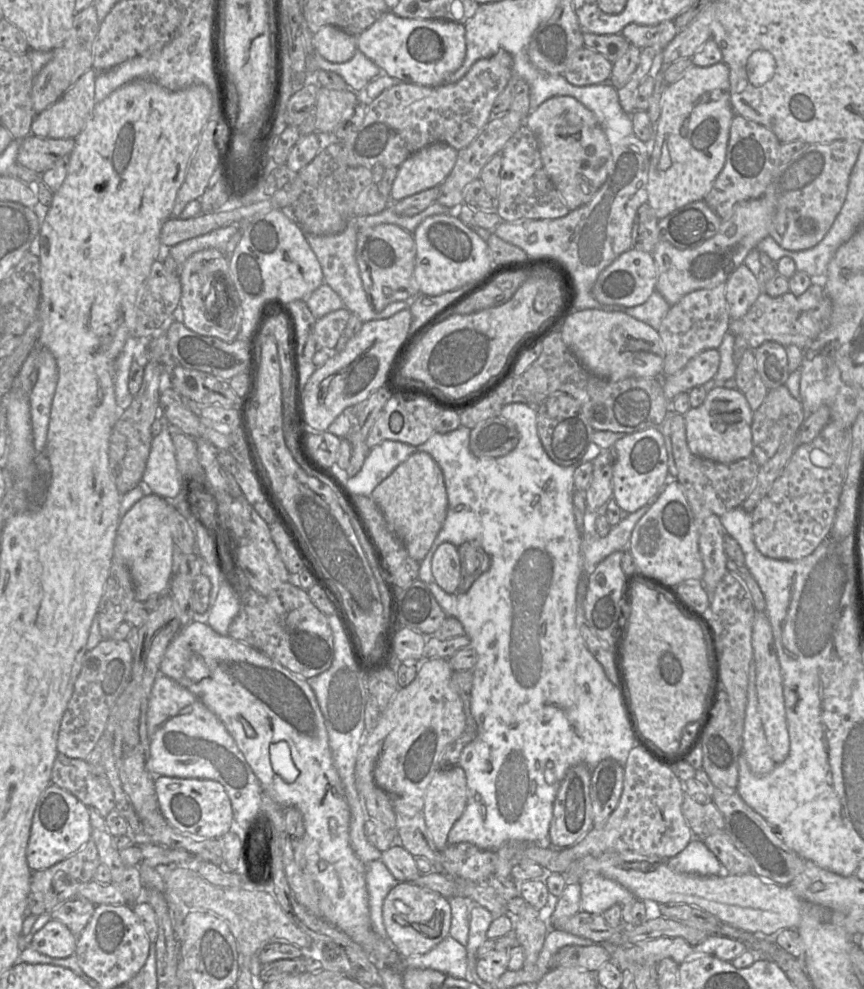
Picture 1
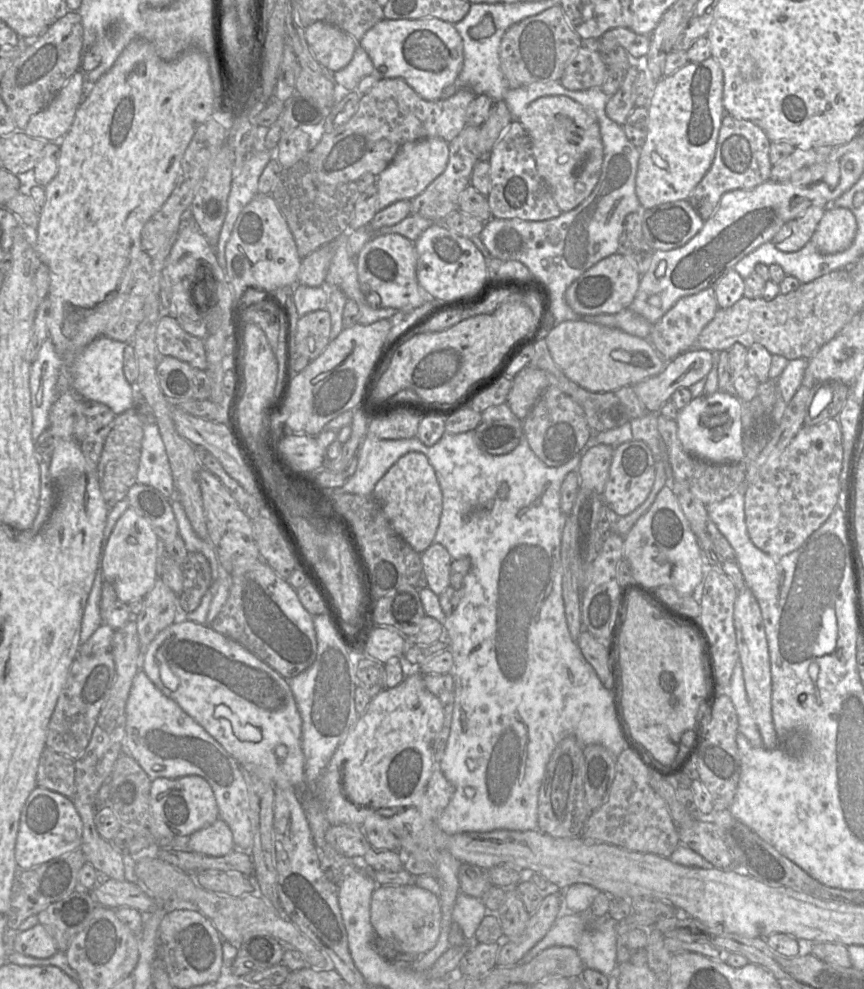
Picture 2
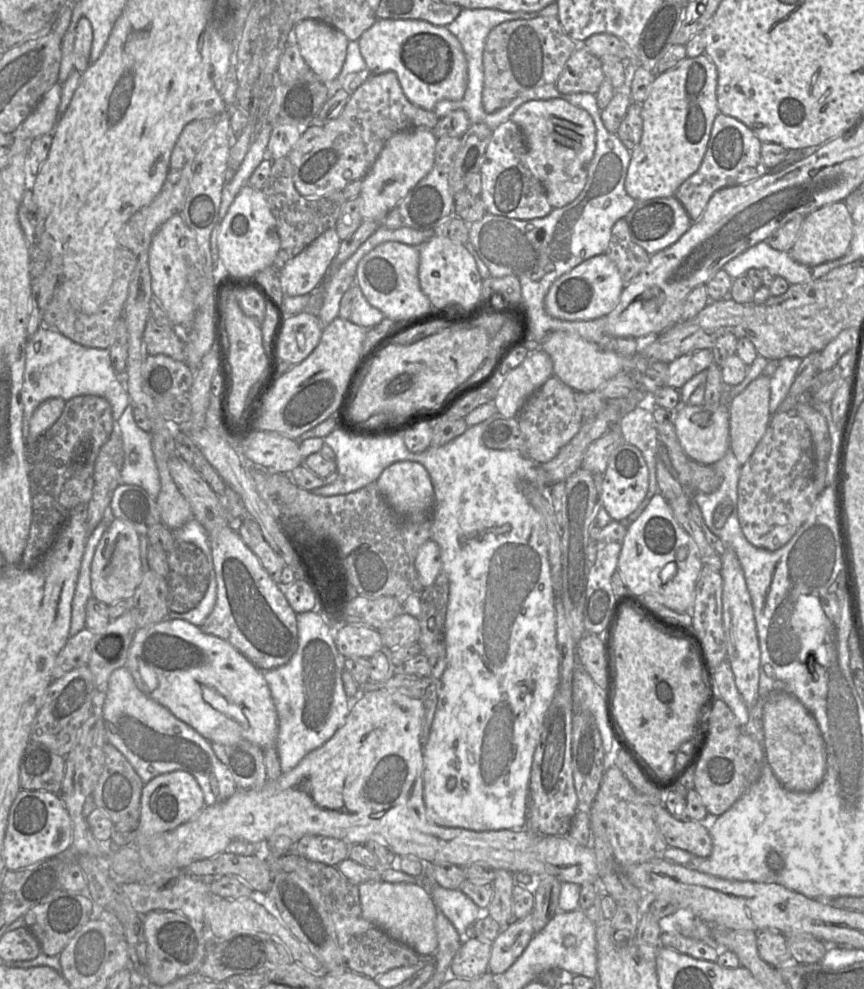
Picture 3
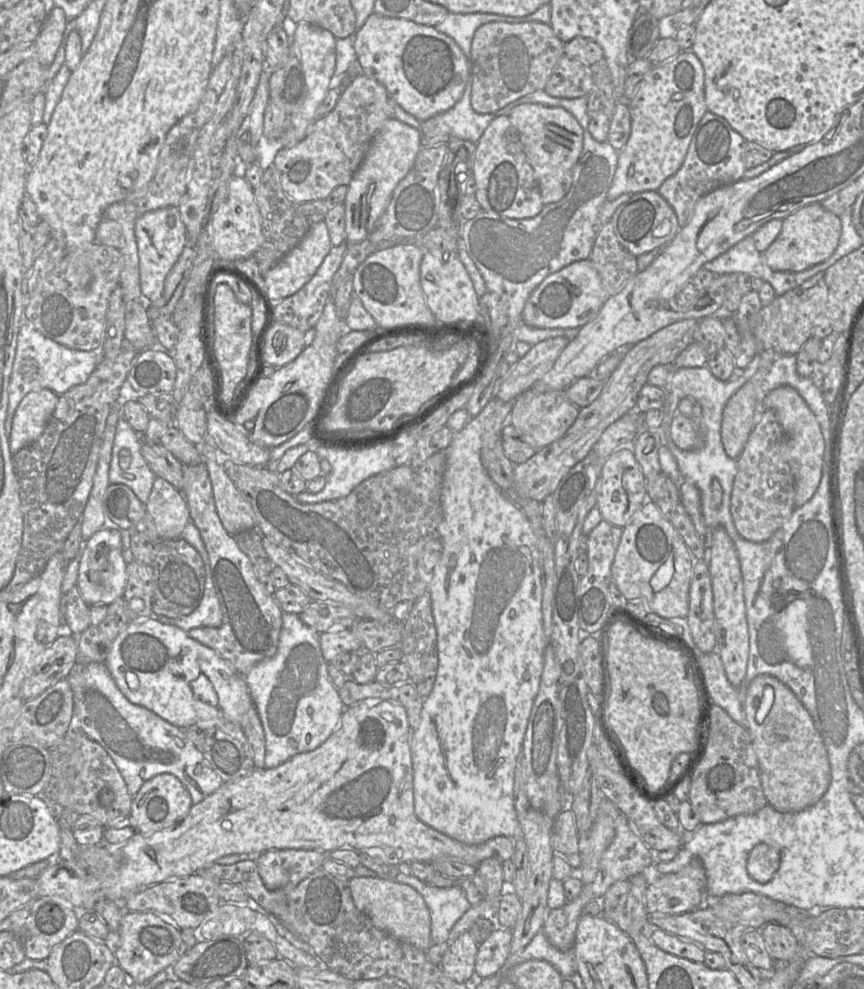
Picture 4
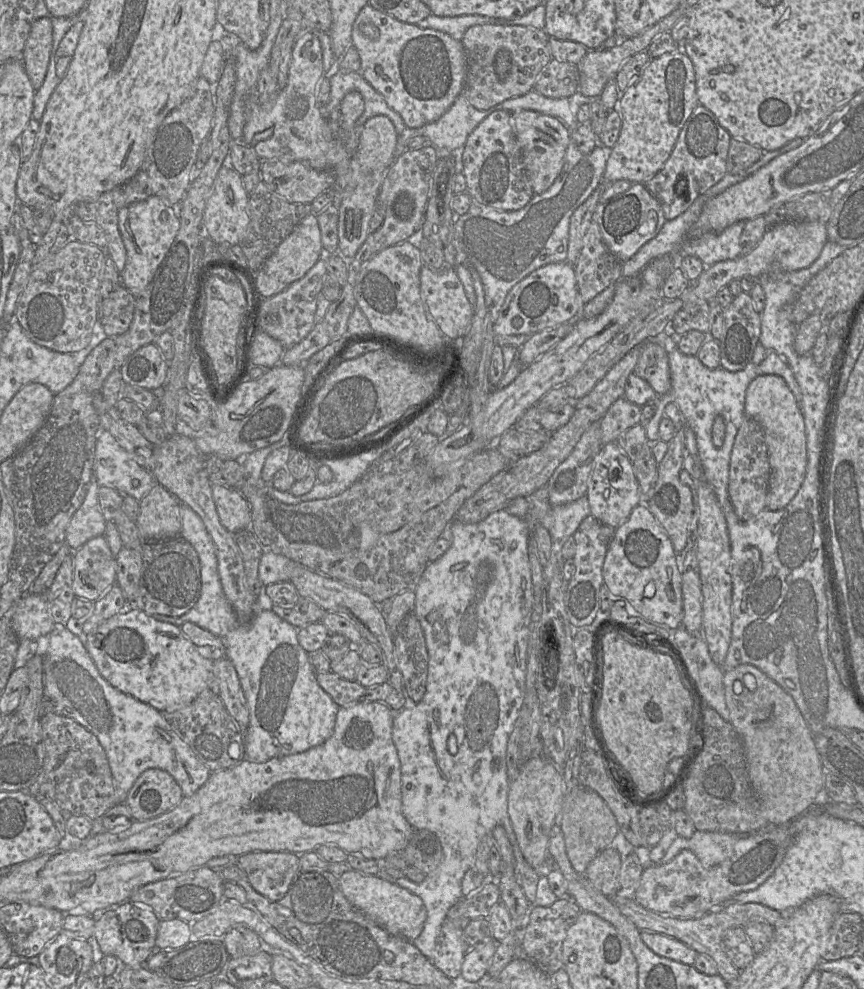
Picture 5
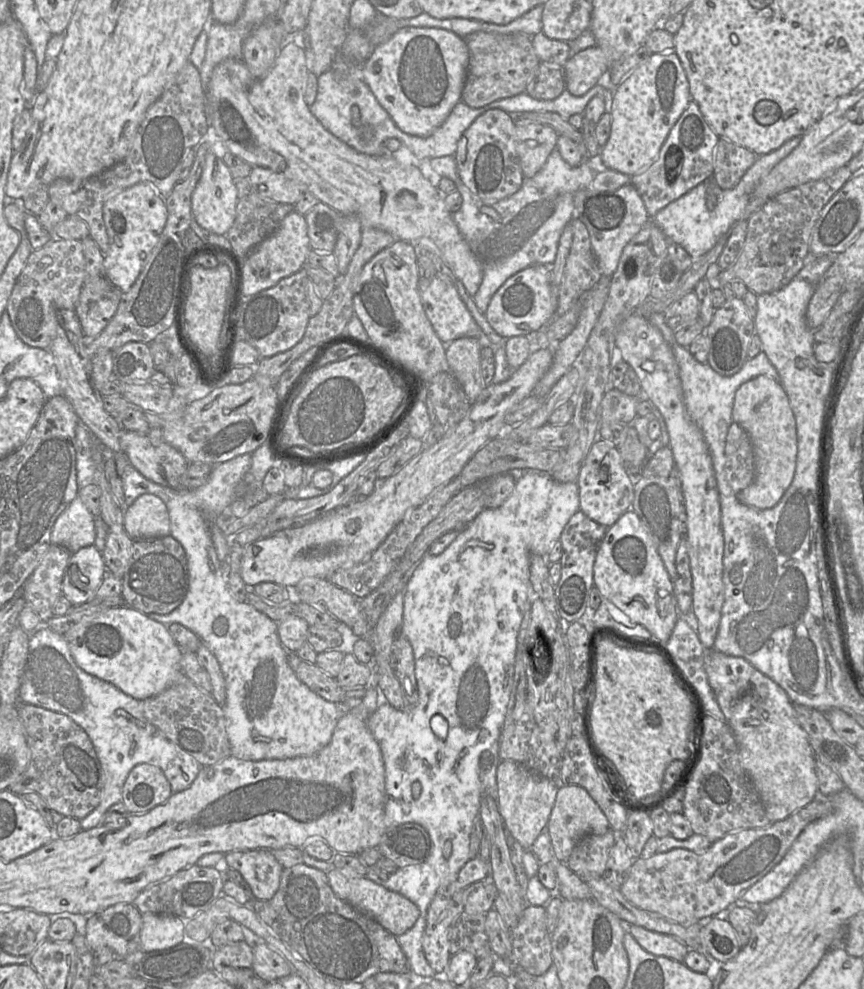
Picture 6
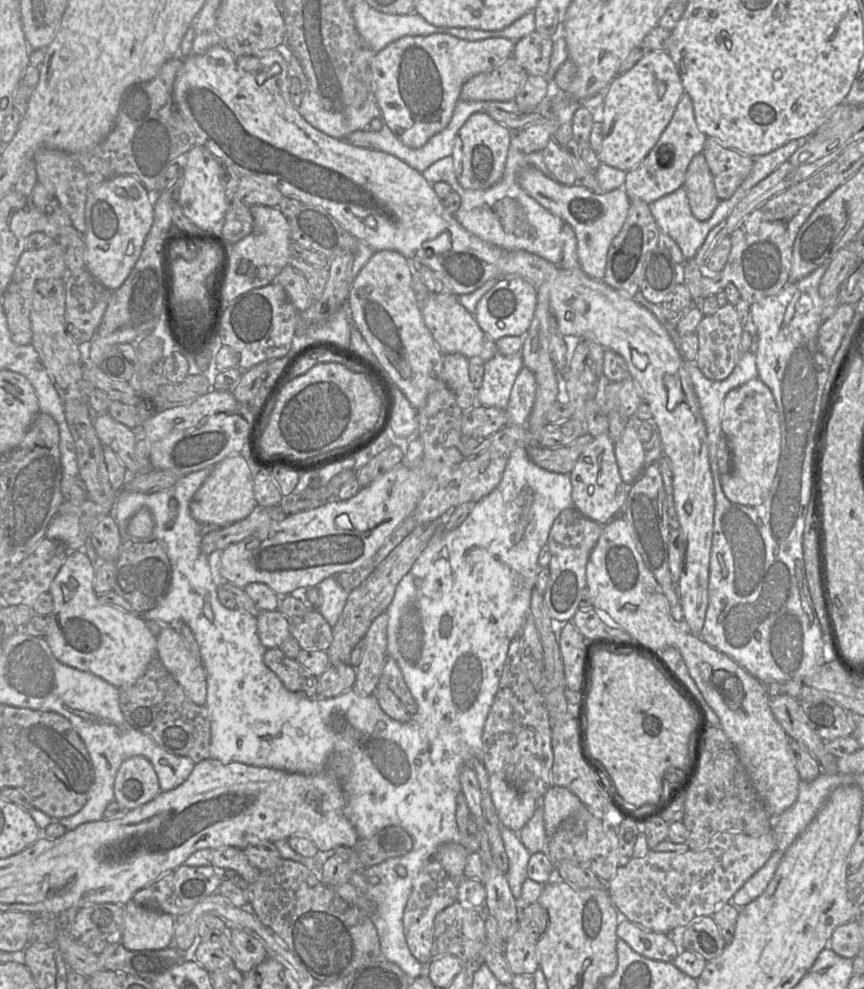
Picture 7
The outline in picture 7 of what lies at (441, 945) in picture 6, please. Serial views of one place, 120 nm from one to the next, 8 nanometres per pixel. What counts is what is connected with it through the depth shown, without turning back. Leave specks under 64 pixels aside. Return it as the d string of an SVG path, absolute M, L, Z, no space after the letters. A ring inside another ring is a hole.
M429 859L414 879L412 891L403 912L403 930L411 954L421 963L432 959L433 924L436 915L458 901L458 883L451 879L442 865Z

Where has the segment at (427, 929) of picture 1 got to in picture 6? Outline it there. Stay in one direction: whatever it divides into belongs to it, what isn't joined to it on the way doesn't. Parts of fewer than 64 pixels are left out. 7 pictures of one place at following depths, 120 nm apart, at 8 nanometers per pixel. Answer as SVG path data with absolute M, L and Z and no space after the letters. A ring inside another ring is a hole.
M334 867L326 874L331 889L340 899L350 903L373 918L395 936L399 936L409 930L420 915L418 907L409 899L376 884L365 876L354 874L346 869L337 869Z

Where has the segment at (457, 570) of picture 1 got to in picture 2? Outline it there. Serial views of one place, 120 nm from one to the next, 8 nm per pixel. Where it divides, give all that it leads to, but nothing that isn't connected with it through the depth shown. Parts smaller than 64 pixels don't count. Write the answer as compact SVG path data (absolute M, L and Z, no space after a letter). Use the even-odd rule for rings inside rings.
M431 544L421 555L422 571L427 587L440 595L449 585L452 558L441 544Z

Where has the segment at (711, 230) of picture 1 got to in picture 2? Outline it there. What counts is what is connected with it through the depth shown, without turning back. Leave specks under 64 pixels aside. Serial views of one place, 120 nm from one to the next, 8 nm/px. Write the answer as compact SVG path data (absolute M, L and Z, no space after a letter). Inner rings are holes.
M687 199L642 209L643 235L654 250L685 245L701 230L704 222Z

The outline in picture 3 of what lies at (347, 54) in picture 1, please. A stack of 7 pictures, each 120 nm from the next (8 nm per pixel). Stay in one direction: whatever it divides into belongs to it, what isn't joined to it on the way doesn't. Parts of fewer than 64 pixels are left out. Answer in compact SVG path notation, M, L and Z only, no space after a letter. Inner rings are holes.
M306 19L293 26L292 38L323 84L332 82L345 62L348 38L325 22Z

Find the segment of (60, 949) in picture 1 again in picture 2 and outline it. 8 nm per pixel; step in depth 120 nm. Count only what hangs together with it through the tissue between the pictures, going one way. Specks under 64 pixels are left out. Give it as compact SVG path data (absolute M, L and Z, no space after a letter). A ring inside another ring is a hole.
M38 923L17 935L14 951L33 958L50 958L58 952L58 949L51 934Z

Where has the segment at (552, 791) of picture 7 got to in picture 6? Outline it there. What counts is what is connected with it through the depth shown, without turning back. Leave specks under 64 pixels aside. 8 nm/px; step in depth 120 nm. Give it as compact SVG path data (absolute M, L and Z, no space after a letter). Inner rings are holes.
M560 784L548 822L555 861L566 863L581 839L588 835L603 835L609 830L611 826L606 815L586 789L575 784Z

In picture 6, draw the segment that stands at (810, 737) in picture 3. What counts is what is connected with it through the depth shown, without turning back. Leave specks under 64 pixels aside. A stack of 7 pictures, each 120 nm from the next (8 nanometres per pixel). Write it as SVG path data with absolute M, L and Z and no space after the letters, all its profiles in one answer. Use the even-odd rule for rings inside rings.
M706 651L705 670L717 702L737 742L743 770L754 785L768 818L780 821L812 802L818 795L815 754L793 711L786 692L742 657Z

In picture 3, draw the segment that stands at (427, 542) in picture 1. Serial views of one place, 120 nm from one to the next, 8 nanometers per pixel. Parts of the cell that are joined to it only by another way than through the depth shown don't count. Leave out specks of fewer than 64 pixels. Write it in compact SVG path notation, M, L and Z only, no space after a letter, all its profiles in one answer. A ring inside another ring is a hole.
M398 461L388 466L376 485L393 512L408 521L426 520L434 508L434 489L426 468L415 461Z

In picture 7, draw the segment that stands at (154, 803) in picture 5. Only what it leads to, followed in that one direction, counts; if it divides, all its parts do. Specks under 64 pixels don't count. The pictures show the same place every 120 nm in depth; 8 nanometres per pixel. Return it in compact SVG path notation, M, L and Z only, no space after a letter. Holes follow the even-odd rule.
M132 756L120 766L114 783L115 800L126 810L138 808L161 793L157 773L143 756Z

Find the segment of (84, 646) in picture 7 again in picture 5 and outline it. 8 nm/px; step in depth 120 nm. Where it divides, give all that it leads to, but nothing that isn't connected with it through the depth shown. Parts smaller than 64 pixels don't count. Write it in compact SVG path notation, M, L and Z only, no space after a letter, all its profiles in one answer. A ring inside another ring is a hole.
M104 536L87 541L73 552L73 591L77 598L96 601L116 584L116 560ZM134 609L119 613L102 623L92 633L78 636L107 682L160 712L182 708L195 700L203 691L214 687L213 661L201 656L180 627L157 621L142 610Z

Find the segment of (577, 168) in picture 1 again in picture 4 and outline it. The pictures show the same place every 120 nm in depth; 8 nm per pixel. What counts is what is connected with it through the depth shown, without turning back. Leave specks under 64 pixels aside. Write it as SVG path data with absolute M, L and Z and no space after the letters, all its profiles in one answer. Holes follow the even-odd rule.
M524 103L514 107L509 118L516 128L528 161L539 183L543 204L561 200L569 191L573 167L583 147L583 129L576 118L562 107Z

